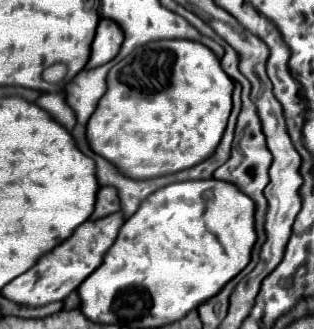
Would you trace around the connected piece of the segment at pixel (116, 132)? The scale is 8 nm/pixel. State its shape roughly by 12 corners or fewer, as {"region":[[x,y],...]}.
{"region":[[193,40],[117,62],[87,122],[129,178],[207,160],[233,82]]}

